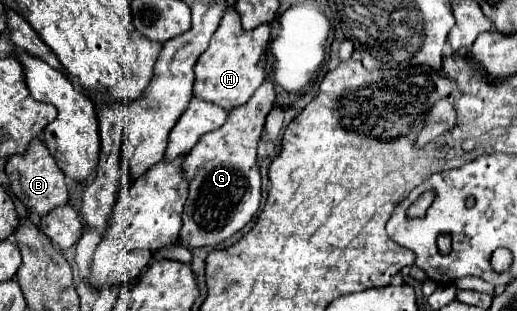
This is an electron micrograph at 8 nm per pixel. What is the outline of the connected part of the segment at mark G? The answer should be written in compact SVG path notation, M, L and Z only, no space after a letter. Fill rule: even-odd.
M266 81L248 103L234 107L226 123L200 137L184 161L184 175L190 179L188 201L184 205L184 225L180 241L188 247L216 247L238 233L260 207L260 173L256 165L256 143L266 115L274 107L276 85Z

